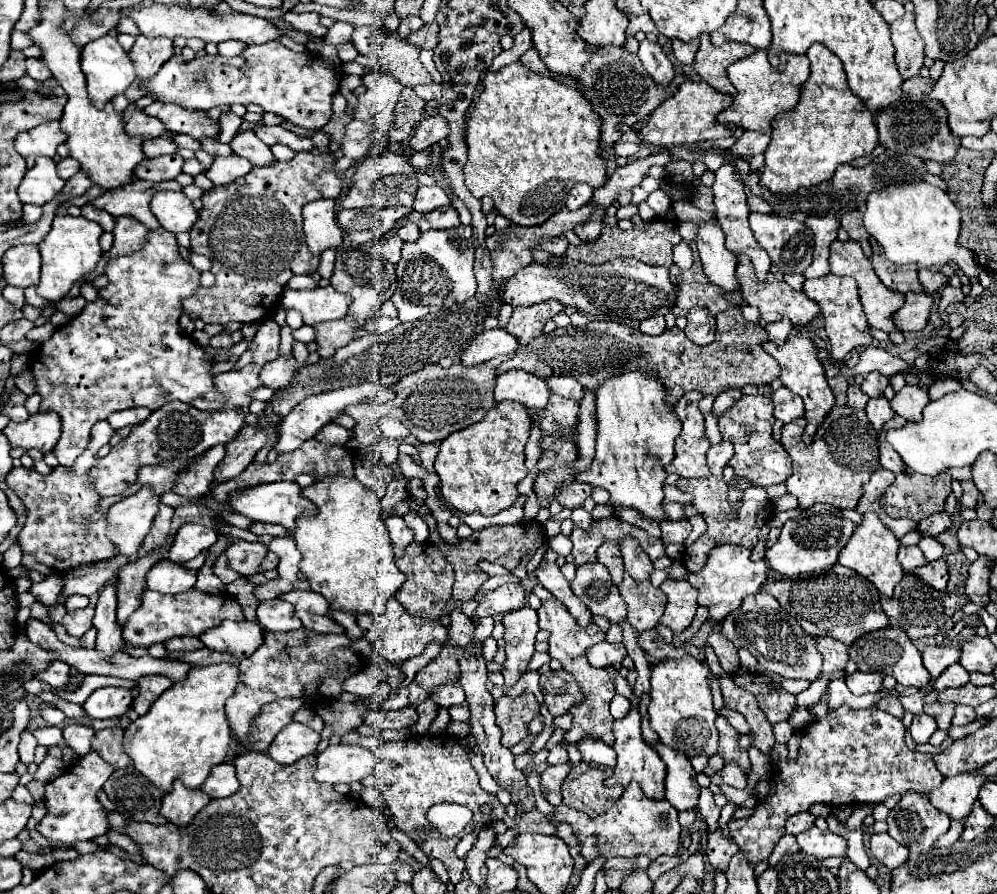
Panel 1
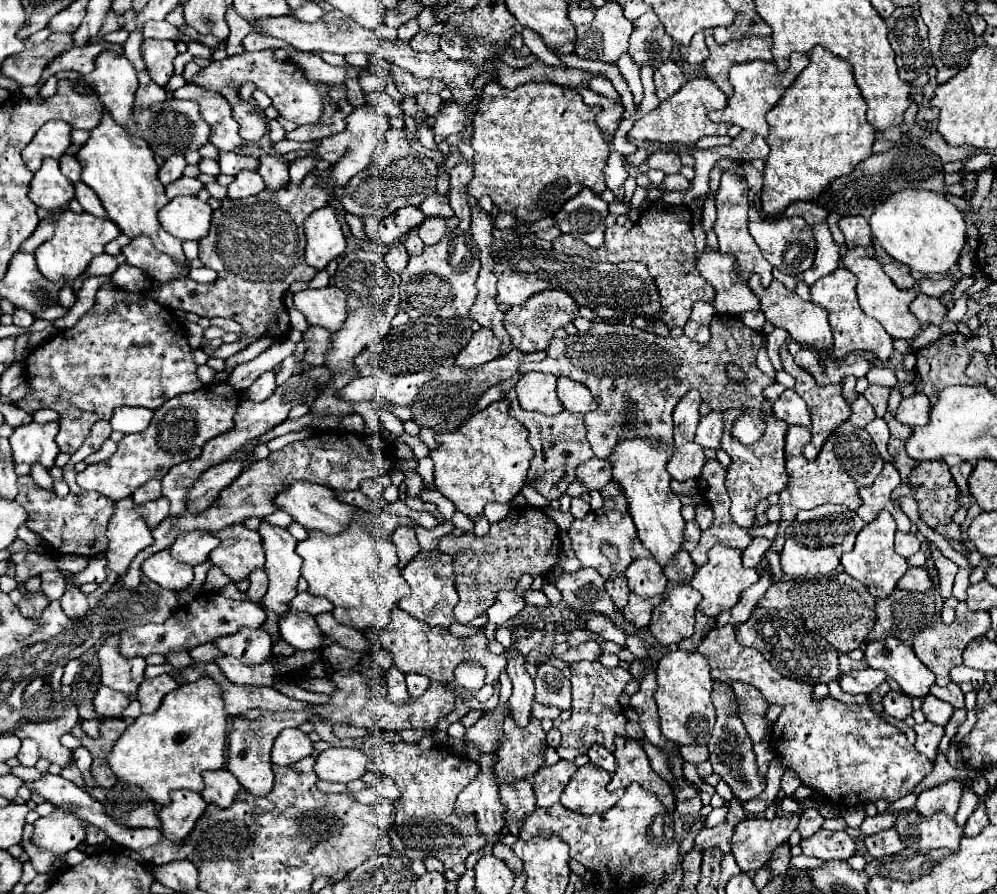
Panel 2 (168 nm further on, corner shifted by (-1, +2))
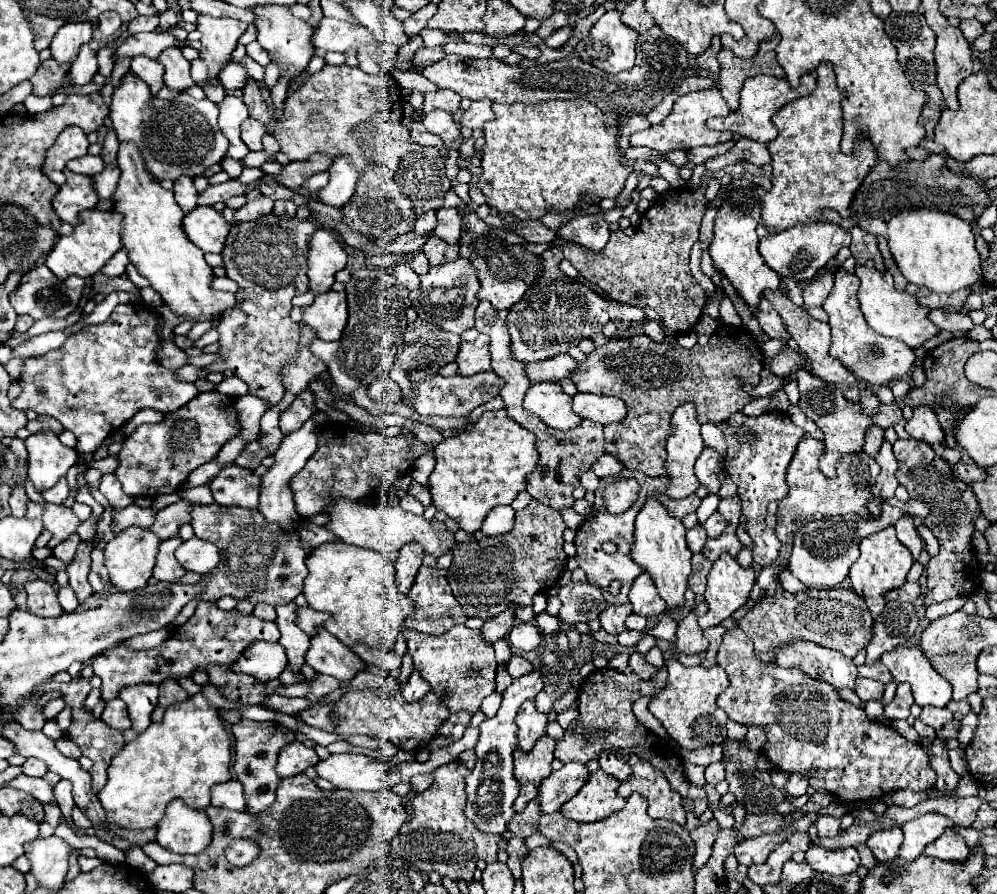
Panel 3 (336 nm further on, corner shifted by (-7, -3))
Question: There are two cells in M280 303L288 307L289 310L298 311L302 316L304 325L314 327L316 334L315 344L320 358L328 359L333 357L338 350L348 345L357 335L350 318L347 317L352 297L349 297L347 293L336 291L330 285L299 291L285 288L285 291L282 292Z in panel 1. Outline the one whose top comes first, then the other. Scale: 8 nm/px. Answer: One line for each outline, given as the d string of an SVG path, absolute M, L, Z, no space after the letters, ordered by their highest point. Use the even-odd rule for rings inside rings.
M330 285L299 291L285 288L280 303L289 310L298 311L304 325L314 326L317 323L347 316L352 297L347 293L336 291Z
M347 316L314 325L315 344L320 358L330 358L355 339L357 333Z

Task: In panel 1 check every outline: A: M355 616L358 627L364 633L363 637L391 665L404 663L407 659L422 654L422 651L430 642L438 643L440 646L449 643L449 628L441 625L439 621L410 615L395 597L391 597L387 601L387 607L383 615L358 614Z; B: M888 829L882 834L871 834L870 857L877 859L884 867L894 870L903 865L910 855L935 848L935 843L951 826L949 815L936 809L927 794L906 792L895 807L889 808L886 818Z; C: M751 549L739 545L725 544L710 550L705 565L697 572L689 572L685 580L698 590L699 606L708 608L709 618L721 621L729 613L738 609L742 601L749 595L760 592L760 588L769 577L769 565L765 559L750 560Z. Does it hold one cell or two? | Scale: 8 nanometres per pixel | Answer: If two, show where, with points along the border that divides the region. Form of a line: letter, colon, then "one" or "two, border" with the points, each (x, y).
A: one
B: two, border (887, 831), (899, 842), (910, 854)
C: one

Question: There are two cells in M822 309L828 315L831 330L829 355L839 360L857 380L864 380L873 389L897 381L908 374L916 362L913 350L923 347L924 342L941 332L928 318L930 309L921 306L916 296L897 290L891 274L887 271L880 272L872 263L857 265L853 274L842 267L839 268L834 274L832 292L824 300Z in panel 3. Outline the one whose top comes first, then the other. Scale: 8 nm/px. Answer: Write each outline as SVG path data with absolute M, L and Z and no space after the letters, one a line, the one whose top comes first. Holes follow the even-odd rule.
M866 263L857 265L854 274L860 280L858 299L861 312L875 332L902 340L913 349L923 347L924 342L941 332L928 318L930 309L921 306L916 296L897 290L893 277L887 271L880 272L872 263Z
M839 268L834 274L832 292L823 303L823 311L828 315L831 330L831 344L829 355L839 360L854 377L864 380L875 389L903 378L914 367L916 355L902 340L883 336L869 326L863 312L861 312L858 290L860 280L844 268Z

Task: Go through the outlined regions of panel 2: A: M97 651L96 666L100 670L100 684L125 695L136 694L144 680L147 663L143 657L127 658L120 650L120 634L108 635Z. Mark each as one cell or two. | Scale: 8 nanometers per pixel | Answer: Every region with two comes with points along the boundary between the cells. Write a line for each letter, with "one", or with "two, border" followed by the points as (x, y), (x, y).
A: one

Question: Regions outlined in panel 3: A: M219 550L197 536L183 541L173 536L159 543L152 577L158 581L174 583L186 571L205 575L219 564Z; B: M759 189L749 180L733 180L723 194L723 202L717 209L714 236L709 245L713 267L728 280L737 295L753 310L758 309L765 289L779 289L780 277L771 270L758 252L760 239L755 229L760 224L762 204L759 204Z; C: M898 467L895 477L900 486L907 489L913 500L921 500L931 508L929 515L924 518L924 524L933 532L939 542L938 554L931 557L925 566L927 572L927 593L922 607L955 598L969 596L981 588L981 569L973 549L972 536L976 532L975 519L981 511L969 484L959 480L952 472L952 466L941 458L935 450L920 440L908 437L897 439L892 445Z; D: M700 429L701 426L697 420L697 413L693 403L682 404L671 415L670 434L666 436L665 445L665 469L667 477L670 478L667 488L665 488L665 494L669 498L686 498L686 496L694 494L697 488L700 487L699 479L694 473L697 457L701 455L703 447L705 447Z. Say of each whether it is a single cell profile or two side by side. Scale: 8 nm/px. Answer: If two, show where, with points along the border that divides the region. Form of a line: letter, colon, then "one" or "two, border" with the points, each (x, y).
A: two, border (184, 541), (174, 551), (174, 557), (186, 570)
B: one
C: one
D: one

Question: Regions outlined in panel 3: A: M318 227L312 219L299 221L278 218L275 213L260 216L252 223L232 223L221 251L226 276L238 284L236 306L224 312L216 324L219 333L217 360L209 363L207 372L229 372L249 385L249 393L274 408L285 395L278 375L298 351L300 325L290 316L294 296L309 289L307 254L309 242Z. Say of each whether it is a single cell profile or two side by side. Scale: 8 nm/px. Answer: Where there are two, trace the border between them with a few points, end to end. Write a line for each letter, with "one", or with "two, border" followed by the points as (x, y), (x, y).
A: one

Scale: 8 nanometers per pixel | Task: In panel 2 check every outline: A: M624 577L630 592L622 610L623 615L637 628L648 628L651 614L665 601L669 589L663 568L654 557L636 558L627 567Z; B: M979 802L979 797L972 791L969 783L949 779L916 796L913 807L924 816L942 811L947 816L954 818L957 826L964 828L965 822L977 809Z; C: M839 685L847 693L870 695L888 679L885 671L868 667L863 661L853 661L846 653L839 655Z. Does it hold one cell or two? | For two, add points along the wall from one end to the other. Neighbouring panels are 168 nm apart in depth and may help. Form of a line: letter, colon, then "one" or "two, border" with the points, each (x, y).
A: two, border (630, 592), (634, 591), (643, 596), (653, 596), (659, 593), (665, 594)
B: two, border (968, 785), (961, 795), (954, 817)
C: two, border (868, 667), (849, 670), (839, 678)

